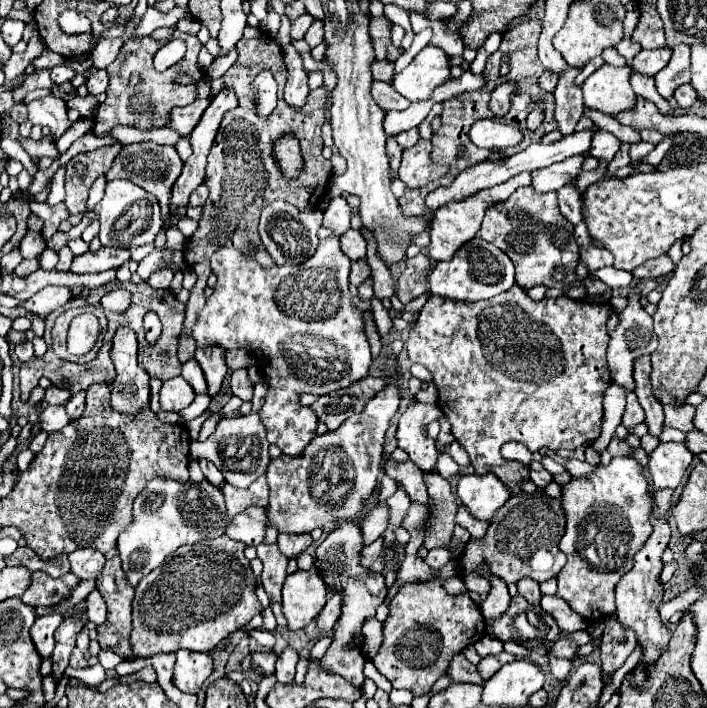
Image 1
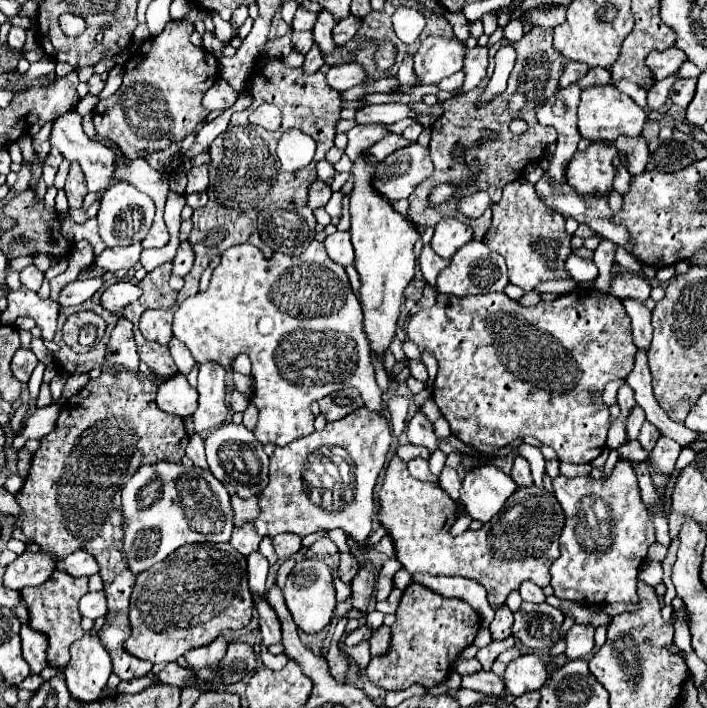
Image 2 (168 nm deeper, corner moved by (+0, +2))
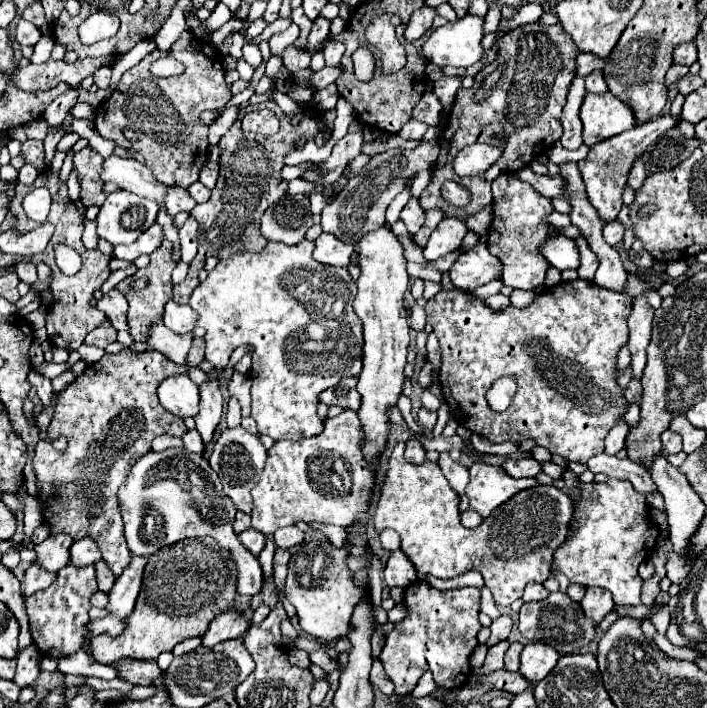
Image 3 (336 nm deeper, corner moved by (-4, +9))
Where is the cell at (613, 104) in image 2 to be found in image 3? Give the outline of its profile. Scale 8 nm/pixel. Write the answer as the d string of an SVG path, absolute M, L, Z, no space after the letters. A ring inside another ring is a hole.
M611 92L587 94L581 106L583 142L593 146L611 136L617 136L635 126L635 116L625 102L619 102Z

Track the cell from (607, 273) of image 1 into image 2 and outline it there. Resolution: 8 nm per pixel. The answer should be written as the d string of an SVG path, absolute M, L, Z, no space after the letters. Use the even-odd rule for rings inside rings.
M571 255L567 259L567 273L571 273L575 281L595 281L599 275L599 269L593 263L593 259L581 259L581 257Z

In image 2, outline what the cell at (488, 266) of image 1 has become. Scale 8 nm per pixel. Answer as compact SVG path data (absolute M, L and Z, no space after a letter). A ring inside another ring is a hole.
M475 239L465 243L453 255L451 263L437 277L437 291L457 295L457 297L503 291L507 285L509 285L509 271L507 271L507 265L505 265L505 257L491 251L483 241L475 241Z

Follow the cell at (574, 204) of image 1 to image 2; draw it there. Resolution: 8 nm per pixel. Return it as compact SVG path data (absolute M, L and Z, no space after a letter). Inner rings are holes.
M573 83L571 87L559 89L553 97L549 97L545 105L537 109L539 123L555 127L559 133L557 149L549 159L549 169L545 171L547 179L553 181L555 185L565 181L565 173L563 173L563 169L567 167L565 163L569 163L569 159L577 151L577 143L581 139L577 131L579 95L581 95L581 89L577 83Z

